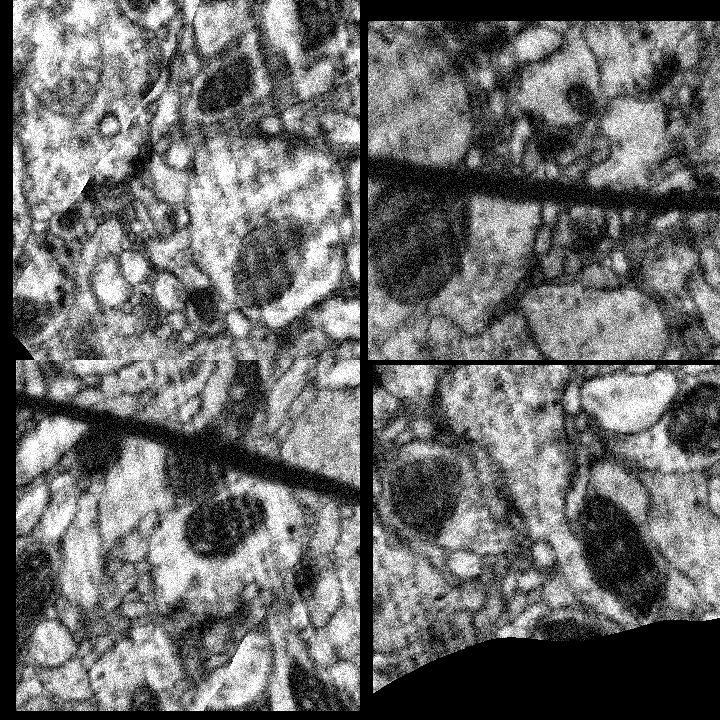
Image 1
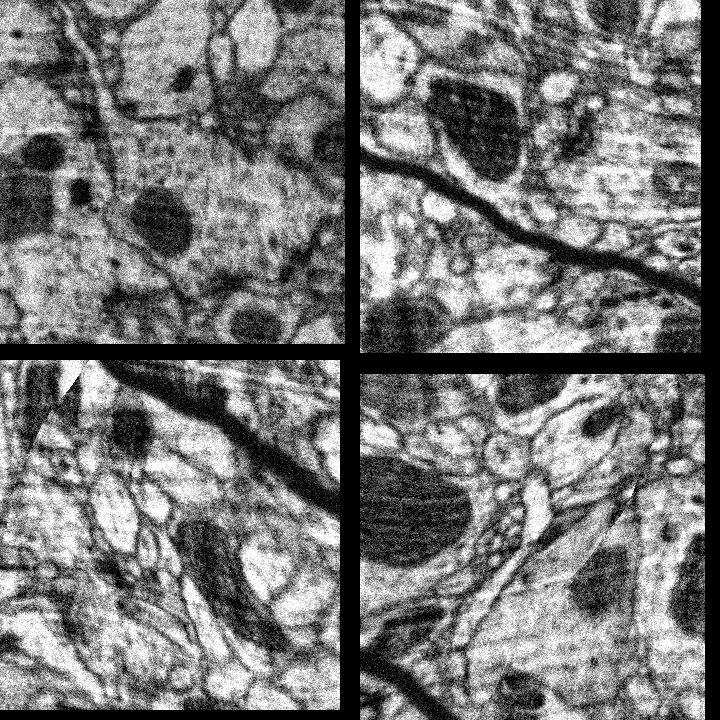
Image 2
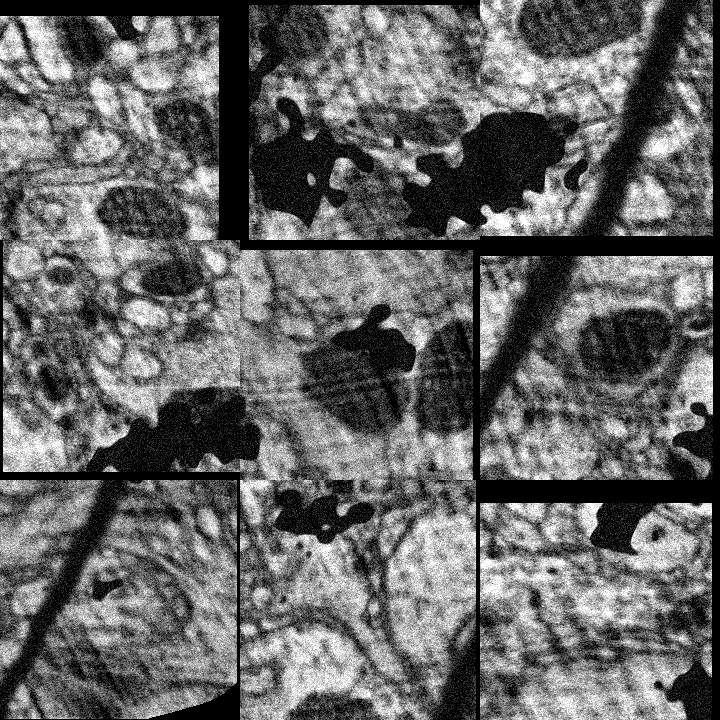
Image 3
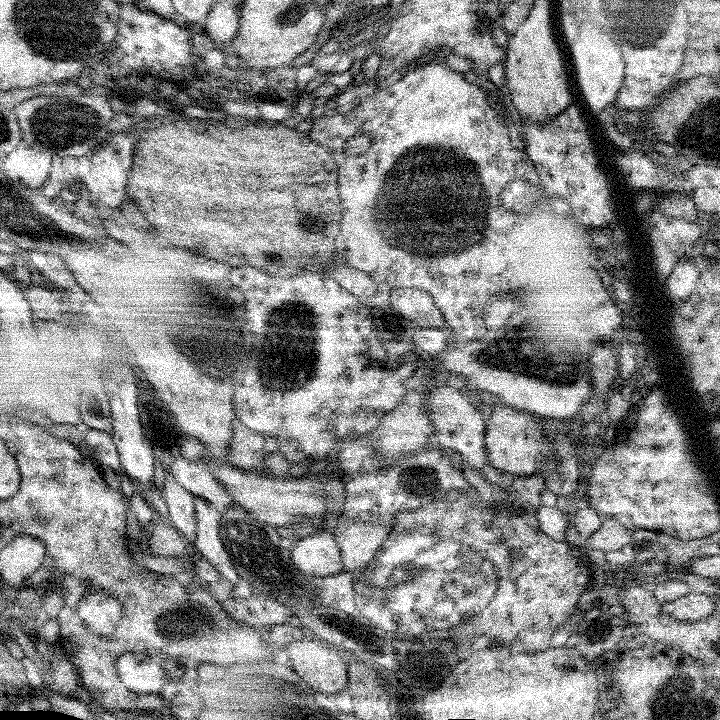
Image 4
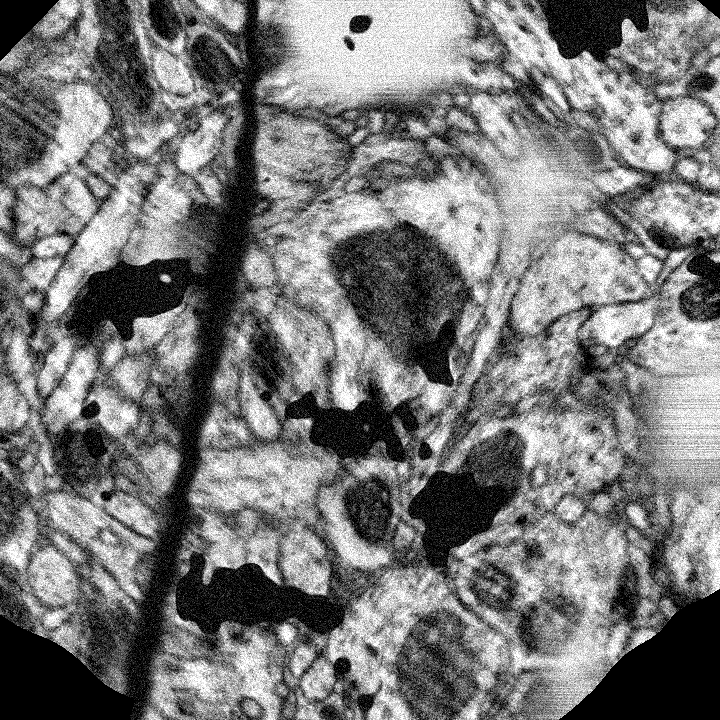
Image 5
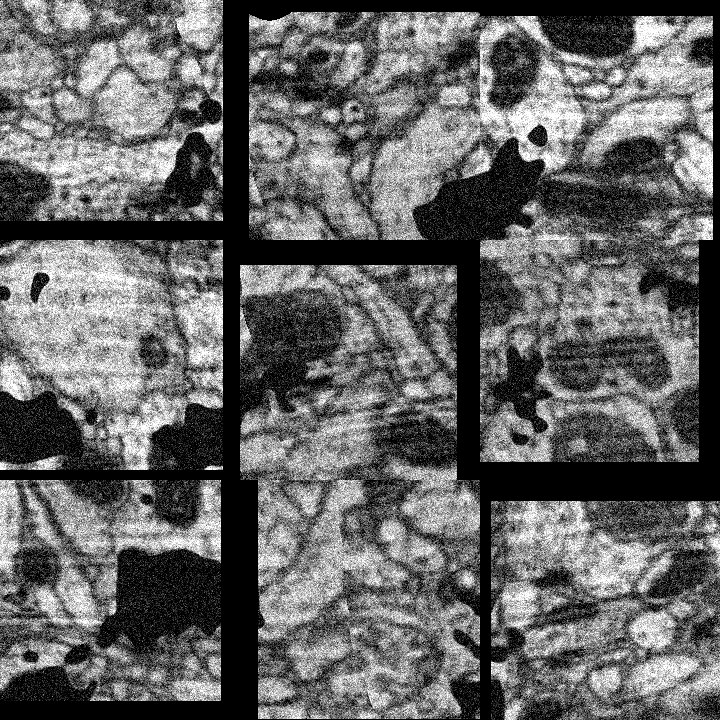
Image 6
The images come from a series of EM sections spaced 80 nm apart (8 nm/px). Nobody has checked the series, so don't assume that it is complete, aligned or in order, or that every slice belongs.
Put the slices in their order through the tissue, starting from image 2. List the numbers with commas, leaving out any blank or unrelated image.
2, 1, 4, 3, 5, 6

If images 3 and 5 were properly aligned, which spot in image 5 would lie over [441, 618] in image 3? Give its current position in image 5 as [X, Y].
[558, 299]

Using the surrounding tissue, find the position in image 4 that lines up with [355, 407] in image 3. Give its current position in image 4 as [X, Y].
[200, 343]

